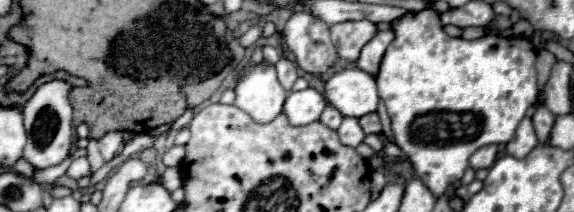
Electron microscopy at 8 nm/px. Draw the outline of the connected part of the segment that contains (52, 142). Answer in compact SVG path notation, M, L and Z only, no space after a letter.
M53 80L37 88L37 92L25 104L23 116L25 116L25 130L27 130L27 146L25 146L23 158L35 170L45 170L49 166L63 162L69 156L69 150L75 142L75 128L71 122L73 108L69 104L69 90L71 86L67 82Z

